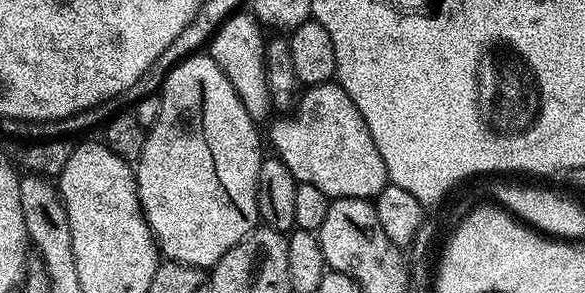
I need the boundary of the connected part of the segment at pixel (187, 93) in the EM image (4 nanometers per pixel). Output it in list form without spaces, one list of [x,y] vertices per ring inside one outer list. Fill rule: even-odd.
[[[193,55],[185,57],[183,61],[178,62],[165,77],[158,96],[160,98],[158,119],[147,130],[142,153],[134,162],[136,194],[140,200],[140,209],[148,221],[148,226],[152,229],[152,236],[157,250],[167,260],[174,261],[178,265],[192,265],[195,269],[208,271],[211,270],[213,265],[218,263],[218,259],[222,259],[222,255],[226,255],[226,251],[230,251],[230,247],[234,247],[242,238],[250,235],[253,229],[257,228],[260,221],[260,212],[256,202],[256,184],[258,183],[258,171],[260,170],[262,160],[260,137],[256,134],[258,125],[257,122],[252,120],[252,117],[246,111],[246,107],[242,107],[242,99],[238,99],[238,91],[234,91],[230,79],[224,74],[222,67],[218,67],[218,63],[214,63],[211,55]]]

